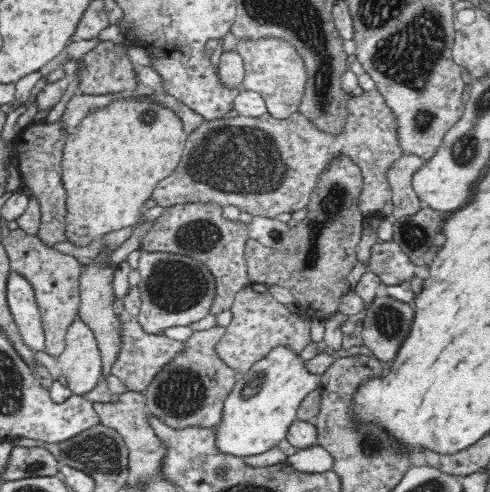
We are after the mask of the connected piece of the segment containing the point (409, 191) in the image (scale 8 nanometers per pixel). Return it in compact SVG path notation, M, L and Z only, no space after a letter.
M405 153L391 166L388 182L393 195L388 211L392 220L414 216L423 208L423 202L414 192L412 179L425 164L426 161L419 156Z

